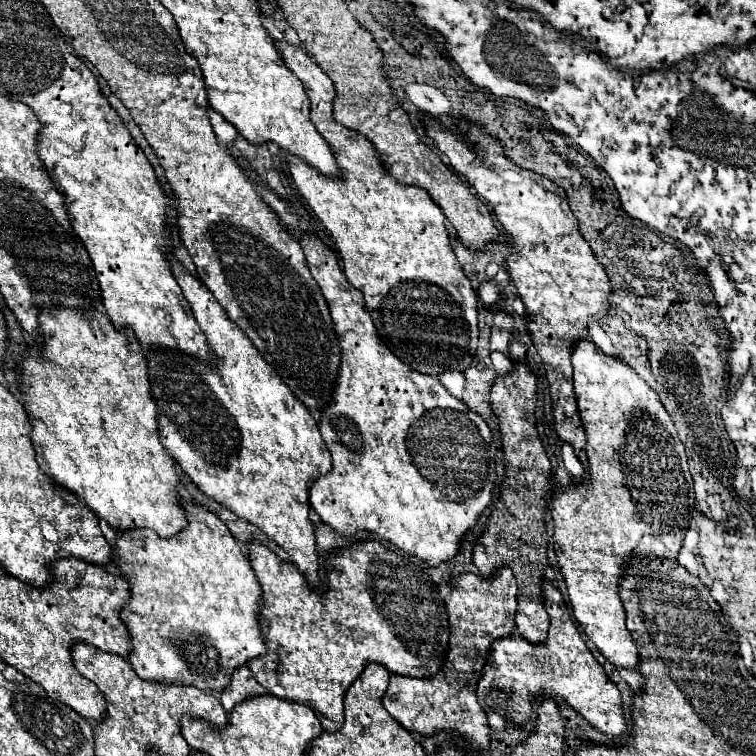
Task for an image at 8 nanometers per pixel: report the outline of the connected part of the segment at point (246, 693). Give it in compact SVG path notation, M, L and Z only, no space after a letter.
M240 666L238 670L234 670L232 674L232 682L230 686L222 692L222 706L226 712L232 712L236 704L240 704L242 700L248 700L248 698L254 698L254 696L262 696L262 694L268 694L268 690L264 686L260 686L254 678L252 678L252 672L248 666Z

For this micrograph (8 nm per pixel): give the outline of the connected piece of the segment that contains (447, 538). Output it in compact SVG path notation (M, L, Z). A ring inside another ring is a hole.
M296 232L292 234L300 240L308 268L322 288L342 346L334 400L330 408L324 410L320 422L322 438L332 454L332 472L312 484L310 504L322 522L338 534L372 534L376 538L386 538L428 566L440 566L460 554L460 544L466 532L478 524L482 512L492 502L498 480L498 446L492 430L462 400L450 396L438 378L410 370L410 366L400 362L382 344L374 322L364 308L362 292L350 286L330 248L316 238L300 238Z

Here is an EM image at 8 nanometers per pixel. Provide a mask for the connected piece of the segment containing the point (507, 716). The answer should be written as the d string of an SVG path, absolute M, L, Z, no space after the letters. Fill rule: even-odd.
M546 580L542 590L544 604L550 614L550 632L546 642L530 644L518 632L494 642L490 646L488 662L478 682L478 700L482 702L482 706L492 708L496 714L500 714L506 722L524 726L526 722L530 722L530 716L522 710L534 710L534 706L542 702L542 694L546 694L548 690L556 690L556 694L564 698L596 730L606 736L620 738L628 728L624 720L620 690L588 650L574 620L568 614L558 588Z

